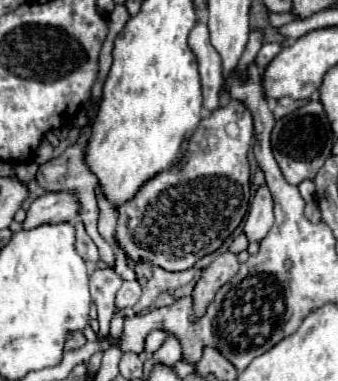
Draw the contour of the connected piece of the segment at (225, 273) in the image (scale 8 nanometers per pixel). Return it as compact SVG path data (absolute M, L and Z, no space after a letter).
M227 251L221 253L205 271L201 281L193 289L193 301L195 301L195 317L201 317L213 299L213 295L239 271L239 261L237 255Z

